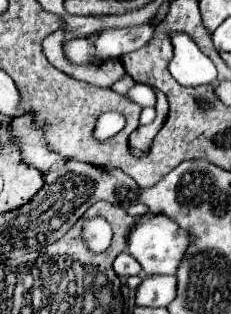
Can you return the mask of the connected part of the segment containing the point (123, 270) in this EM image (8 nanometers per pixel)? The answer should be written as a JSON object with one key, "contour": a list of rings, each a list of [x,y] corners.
{"contour":[[[120,253],[116,259],[114,259],[114,271],[120,275],[120,277],[130,277],[130,275],[140,275],[142,267],[140,263],[130,257],[128,253]]]}

